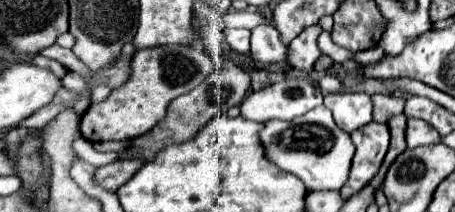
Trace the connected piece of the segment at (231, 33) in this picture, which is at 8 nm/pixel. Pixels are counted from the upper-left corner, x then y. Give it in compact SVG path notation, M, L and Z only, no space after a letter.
M244 28L226 30L226 32L224 32L224 38L226 38L226 42L228 42L234 50L238 50L238 52L242 52L242 54L246 54L246 52L250 50L250 30L244 30Z

